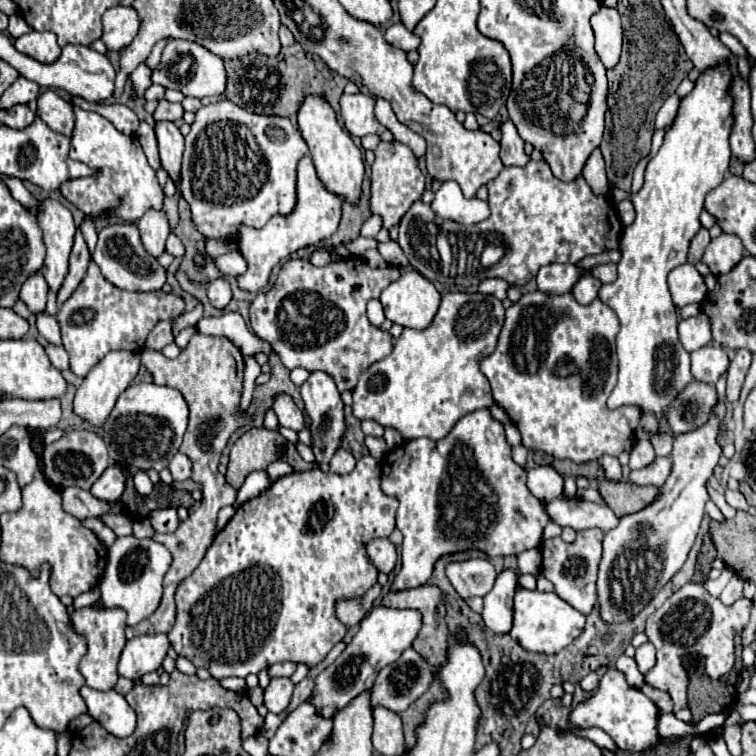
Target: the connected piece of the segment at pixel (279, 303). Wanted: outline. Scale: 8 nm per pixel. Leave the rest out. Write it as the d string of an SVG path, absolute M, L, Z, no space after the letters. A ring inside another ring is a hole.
M349 257L339 263L331 261L325 267L315 267L305 259L289 259L281 267L275 285L267 293L259 293L251 303L251 329L259 339L271 343L287 369L303 367L307 371L325 371L333 377L339 391L351 391L357 385L361 371L375 361L385 359L393 349L391 335L369 323L365 307L369 299L379 297L381 291L399 277L401 273L397 267L371 269L361 257Z

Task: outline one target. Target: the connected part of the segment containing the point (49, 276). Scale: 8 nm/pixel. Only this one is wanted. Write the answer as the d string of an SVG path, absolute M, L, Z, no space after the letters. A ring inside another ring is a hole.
M43 199L39 203L39 211L35 213L35 217L43 231L43 243L47 249L41 275L45 277L51 291L59 291L67 275L69 253L71 253L73 235L77 229L75 229L71 211L55 199Z

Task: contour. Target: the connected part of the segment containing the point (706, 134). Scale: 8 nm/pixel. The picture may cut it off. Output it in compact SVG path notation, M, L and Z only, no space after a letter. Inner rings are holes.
M727 61L701 71L693 91L681 99L675 121L667 129L659 153L649 161L645 169L643 187L637 193L626 193L615 187L609 191L612 203L617 204L628 198L637 211L633 225L625 227L621 243L619 243L619 249L623 255L619 261L619 277L615 283L601 285L599 289L599 299L617 313L621 323L621 329L617 333L619 379L615 389L609 395L609 401L607 401L609 409L617 409L623 405L637 405L641 407L641 411L653 411L657 417L665 417L671 401L685 389L685 385L693 381L693 375L689 371L689 353L683 349L677 337L677 309L671 301L667 275L673 267L687 263L689 243L701 229L699 213L703 211L703 199L707 191L717 187L727 175L727 167L731 161L729 135L733 127L731 83L733 83L733 75L731 75L731 65Z

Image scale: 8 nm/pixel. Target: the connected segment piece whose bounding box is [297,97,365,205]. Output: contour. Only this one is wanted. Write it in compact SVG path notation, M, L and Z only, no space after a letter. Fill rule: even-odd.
M307 97L299 109L299 131L309 145L311 159L317 169L317 177L325 185L327 191L339 195L343 201L355 205L361 199L361 183L365 175L363 159L359 147L353 143L353 139L347 135L347 131L339 125L335 111L329 107L329 103L323 97Z

